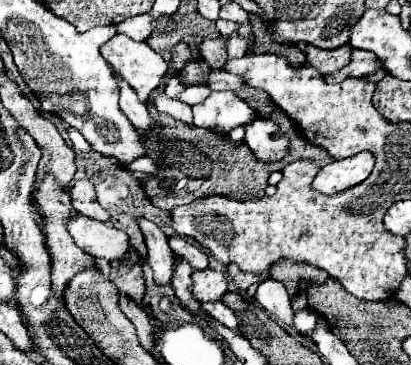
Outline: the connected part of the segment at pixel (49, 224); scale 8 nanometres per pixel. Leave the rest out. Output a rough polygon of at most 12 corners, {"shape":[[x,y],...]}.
{"shape":[[52,177],[38,185],[52,289],[64,301],[70,277],[96,261],[68,233],[70,195]]}

